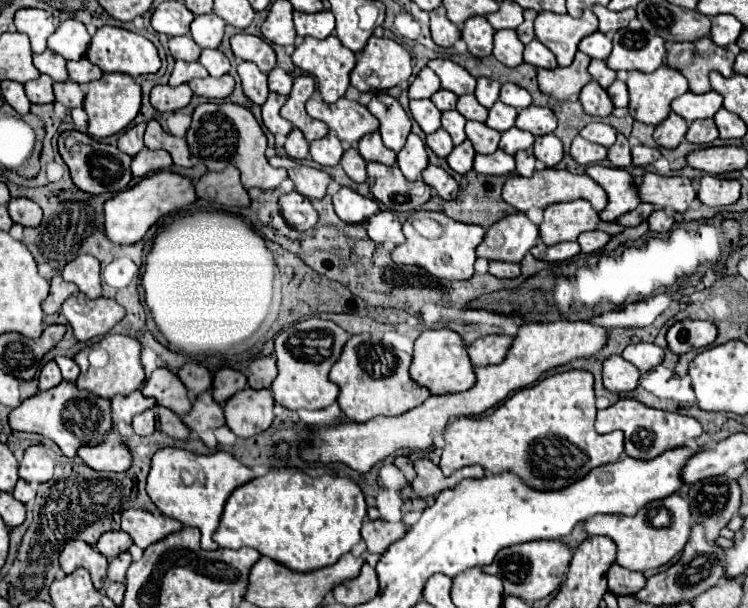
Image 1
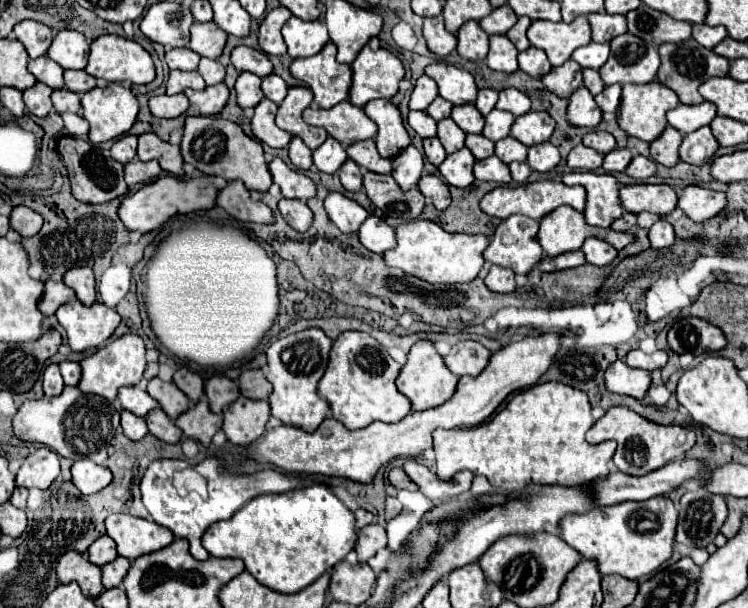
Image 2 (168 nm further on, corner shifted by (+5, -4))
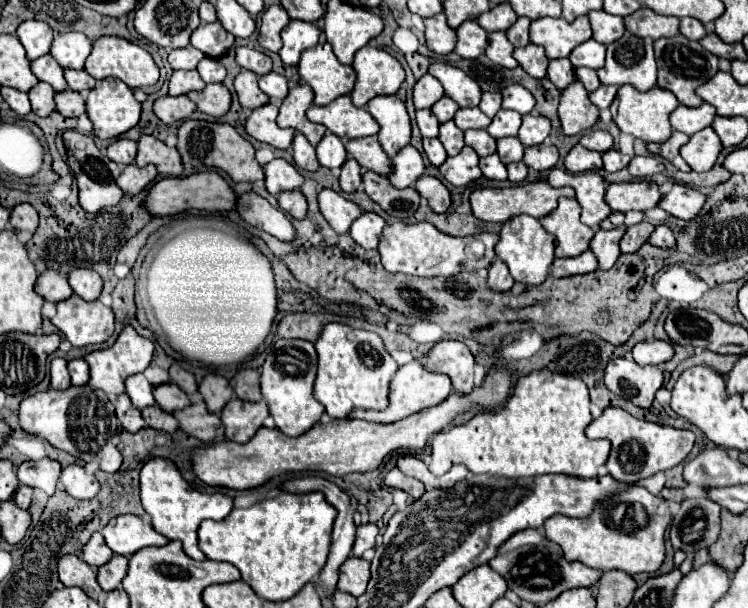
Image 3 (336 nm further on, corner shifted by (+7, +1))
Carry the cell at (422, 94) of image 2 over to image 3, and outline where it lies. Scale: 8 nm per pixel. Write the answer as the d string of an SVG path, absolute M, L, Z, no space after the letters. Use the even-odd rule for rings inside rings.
M424 74L414 84L414 106L416 108L430 108L442 96L444 96L442 84L434 76L430 76L430 74Z

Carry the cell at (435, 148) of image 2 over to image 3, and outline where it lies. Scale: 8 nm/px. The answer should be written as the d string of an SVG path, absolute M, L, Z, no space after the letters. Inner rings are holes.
M424 138L424 152L434 166L440 166L446 160L446 150L438 138Z

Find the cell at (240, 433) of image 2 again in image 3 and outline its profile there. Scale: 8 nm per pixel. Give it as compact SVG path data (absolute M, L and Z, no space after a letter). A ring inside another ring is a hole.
M232 398L220 414L226 428L226 438L242 444L258 432L266 416L268 406L264 402L246 402L240 398Z

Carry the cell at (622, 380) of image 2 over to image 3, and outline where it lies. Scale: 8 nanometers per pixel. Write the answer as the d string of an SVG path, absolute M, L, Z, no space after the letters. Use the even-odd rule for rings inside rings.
M614 358L606 366L604 384L618 396L624 396L640 408L650 408L656 390L664 382L658 366L638 366L630 358Z

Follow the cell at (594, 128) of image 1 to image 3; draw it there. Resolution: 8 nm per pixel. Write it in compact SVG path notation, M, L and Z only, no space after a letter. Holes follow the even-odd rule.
M592 128L588 130L586 134L582 134L580 138L580 144L588 150L596 150L596 152L606 152L612 148L612 136L606 132L606 130L598 130L598 128Z

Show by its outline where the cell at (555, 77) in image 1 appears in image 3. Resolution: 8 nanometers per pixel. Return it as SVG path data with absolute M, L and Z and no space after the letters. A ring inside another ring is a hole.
M558 58L558 60L550 60L550 66L548 66L548 74L546 74L552 84L560 90L564 90L568 84L572 84L576 80L576 74L574 74L574 66L568 58Z

